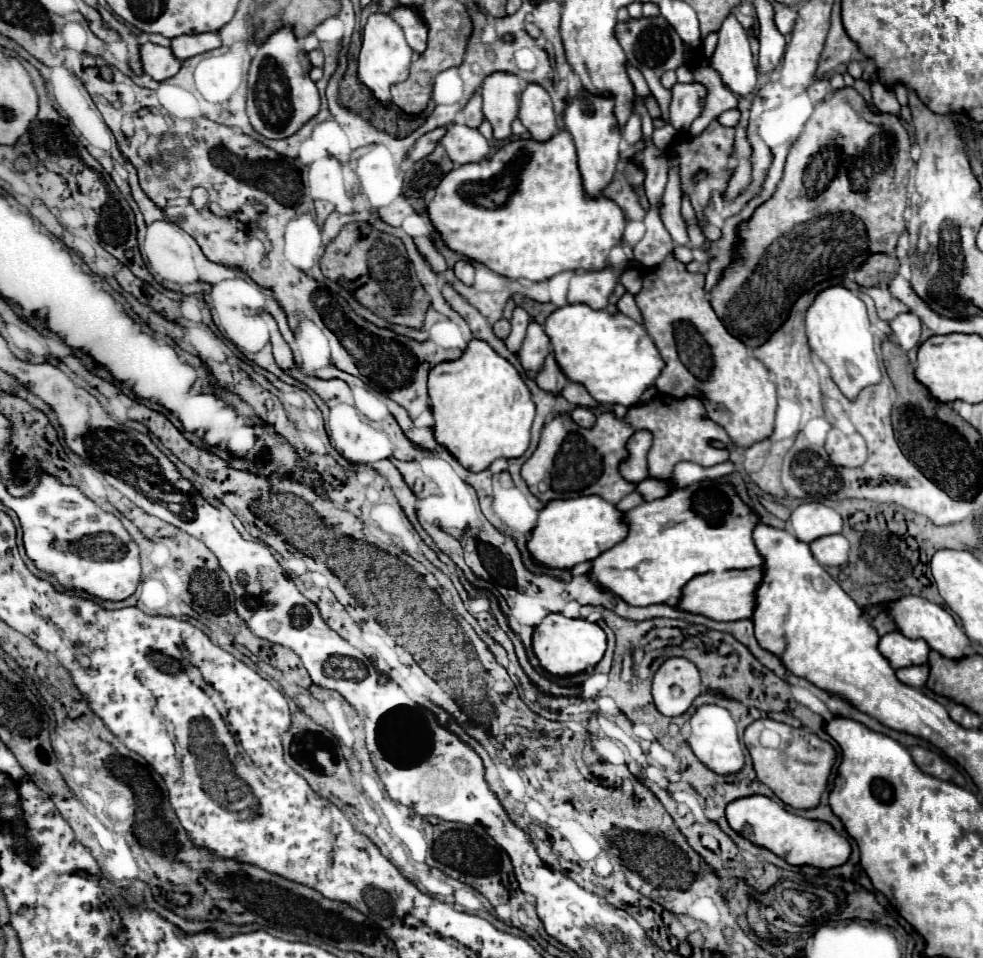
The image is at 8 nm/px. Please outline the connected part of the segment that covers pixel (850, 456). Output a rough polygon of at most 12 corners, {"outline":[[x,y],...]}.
{"outline":[[830,429],[826,451],[834,465],[860,467],[866,441],[860,433]]}

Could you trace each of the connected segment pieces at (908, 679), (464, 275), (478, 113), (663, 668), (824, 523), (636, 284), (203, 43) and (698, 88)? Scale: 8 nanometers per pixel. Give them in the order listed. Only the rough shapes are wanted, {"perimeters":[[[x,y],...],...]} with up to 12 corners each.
{"perimeters":[[[912,665],[896,671],[896,677],[912,687],[924,687],[928,665]],[[458,261],[454,265],[456,277],[472,285],[474,265],[468,261]],[[476,91],[456,121],[478,127],[484,119],[482,97]],[[666,659],[654,675],[660,713],[682,715],[702,693],[696,665]],[[822,503],[792,511],[800,541],[842,531],[842,517]],[[637,269],[626,270],[620,283],[636,295],[642,288]],[[218,33],[172,39],[178,59],[190,59],[222,45]],[[676,83],[672,87],[670,123],[686,133],[702,115],[706,85]]]}

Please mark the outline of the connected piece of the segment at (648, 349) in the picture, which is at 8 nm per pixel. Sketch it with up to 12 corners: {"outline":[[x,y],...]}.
{"outline":[[566,305],[544,329],[566,377],[636,405],[664,369],[644,325]]}

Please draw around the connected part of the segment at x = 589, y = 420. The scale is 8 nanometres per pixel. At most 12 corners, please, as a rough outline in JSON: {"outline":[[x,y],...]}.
{"outline":[[588,407],[570,413],[580,427],[592,427],[596,421]]}

